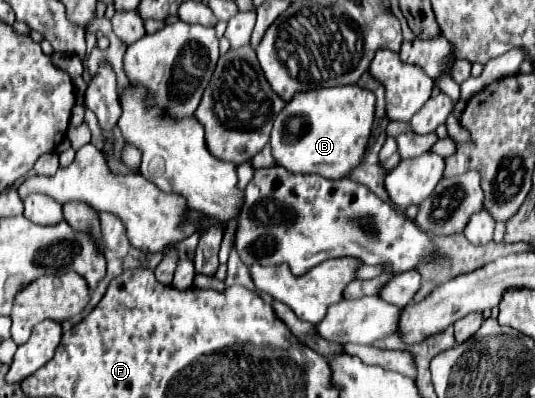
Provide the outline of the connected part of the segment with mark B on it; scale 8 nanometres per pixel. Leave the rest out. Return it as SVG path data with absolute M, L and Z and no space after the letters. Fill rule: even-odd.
M357 84L343 88L314 88L293 96L275 118L271 132L271 152L277 166L295 174L321 174L325 178L345 178L359 166L371 124L375 118L375 96Z

